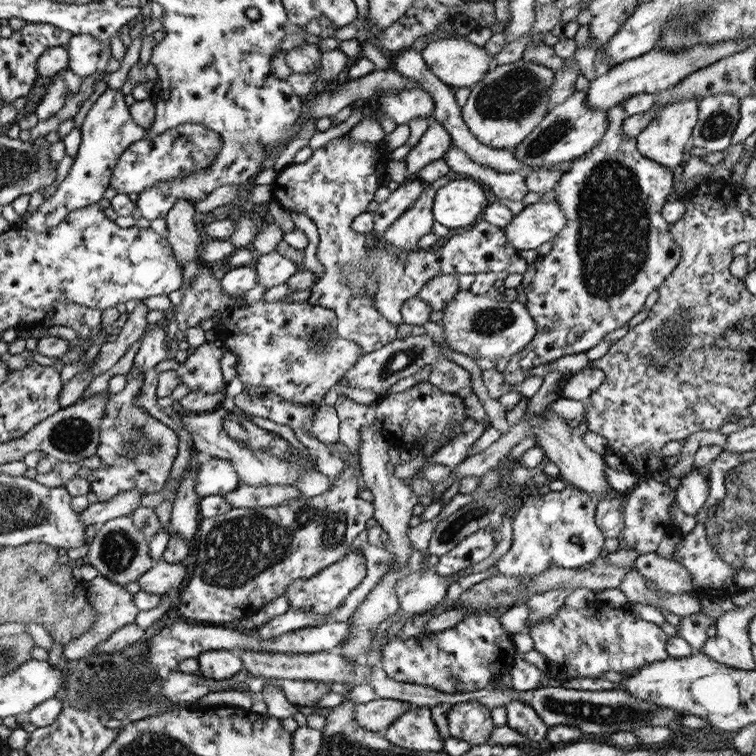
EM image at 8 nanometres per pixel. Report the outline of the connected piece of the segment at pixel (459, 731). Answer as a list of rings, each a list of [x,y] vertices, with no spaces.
[[[475,701],[452,704],[447,711],[447,726],[451,737],[464,740],[471,747],[484,743],[494,728],[490,709]]]

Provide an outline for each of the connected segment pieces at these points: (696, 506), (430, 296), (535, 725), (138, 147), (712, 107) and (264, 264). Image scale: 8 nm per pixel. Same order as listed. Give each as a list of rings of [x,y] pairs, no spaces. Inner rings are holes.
[[[693,465],[689,472],[679,477],[679,485],[674,490],[674,503],[689,516],[694,514],[701,508],[708,495],[708,477],[700,473],[700,468]]]
[[[438,274],[428,280],[416,296],[429,306],[430,311],[441,311],[455,297],[458,277],[454,274]]]
[[[514,700],[505,706],[506,725],[531,742],[541,742],[546,738],[548,726],[534,713],[534,710],[520,700]]]
[[[195,123],[178,124],[165,130],[161,134],[142,138],[132,142],[120,155],[113,167],[108,186],[115,190],[116,194],[137,194],[144,197],[146,189],[154,186],[156,182],[164,180],[181,179],[185,174],[192,174],[197,170],[202,170],[206,166],[212,166],[214,158],[220,152],[220,136],[211,132],[205,126]]]
[[[714,94],[697,104],[697,120],[689,138],[693,147],[705,148],[710,154],[727,148],[739,119],[739,98]]]
[[[275,251],[255,255],[250,264],[254,268],[256,278],[258,278],[256,282],[267,288],[283,285],[292,274],[301,270],[301,268],[296,268],[294,262],[288,258],[283,258]]]

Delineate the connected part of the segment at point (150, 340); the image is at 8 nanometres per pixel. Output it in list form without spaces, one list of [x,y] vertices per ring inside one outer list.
[[[149,324],[147,328],[148,331],[145,330],[139,338],[139,348],[132,364],[137,371],[141,371],[143,374],[165,360],[163,341],[168,334],[167,326],[161,328],[156,324]]]

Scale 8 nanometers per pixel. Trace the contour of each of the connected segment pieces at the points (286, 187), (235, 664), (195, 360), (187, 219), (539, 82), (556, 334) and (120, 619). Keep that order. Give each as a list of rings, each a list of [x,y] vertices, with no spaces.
[[[345,133],[341,137],[335,137],[323,146],[312,150],[311,156],[305,162],[292,163],[276,172],[274,179],[269,184],[273,201],[286,211],[301,212],[310,218],[318,232],[316,258],[325,271],[318,282],[313,284],[313,287],[311,286],[311,294],[305,302],[333,310],[337,320],[335,333],[340,338],[355,342],[357,348],[361,350],[360,356],[375,352],[375,350],[379,350],[397,339],[396,327],[373,309],[373,295],[367,296],[364,291],[359,292],[360,296],[353,295],[345,275],[345,273],[349,273],[350,267],[360,265],[363,259],[368,259],[366,249],[363,247],[365,246],[363,235],[351,230],[350,224],[356,216],[365,212],[367,203],[373,200],[373,192],[379,188],[381,180],[386,178],[385,166],[388,160],[389,157],[381,149],[379,142],[351,142]]]
[[[206,650],[196,659],[202,676],[214,681],[228,679],[242,669],[240,656],[235,651]]]
[[[217,338],[201,344],[195,350],[186,350],[187,359],[176,370],[179,383],[191,392],[222,392],[226,384],[220,371],[220,360],[225,351],[227,346],[223,346],[223,342]]]
[[[179,198],[164,216],[167,244],[176,261],[183,266],[187,260],[199,260],[198,250],[204,242],[198,226],[193,223],[194,202]]]
[[[519,60],[490,68],[487,74],[470,87],[469,96],[460,108],[460,115],[475,140],[494,149],[511,150],[533,130],[549,112],[547,90],[551,86],[554,71],[534,62]]]
[[[619,104],[610,107],[609,110],[607,110],[607,126],[597,141],[597,144],[594,144],[590,151],[583,153],[576,161],[573,161],[572,167],[560,176],[560,179],[556,182],[556,186],[553,188],[556,193],[554,200],[564,212],[564,217],[567,219],[567,222],[563,230],[560,230],[553,238],[553,245],[549,254],[538,256],[531,264],[527,265],[525,272],[522,274],[520,286],[522,287],[523,293],[525,293],[524,306],[529,312],[531,319],[535,321],[537,330],[535,336],[531,338],[531,342],[527,344],[523,350],[515,352],[515,355],[509,358],[509,362],[507,362],[507,366],[505,366],[503,372],[504,379],[509,385],[523,382],[523,380],[527,378],[527,373],[540,364],[545,365],[565,355],[585,353],[601,342],[603,336],[607,336],[609,332],[625,326],[626,322],[643,308],[643,304],[647,296],[649,296],[649,293],[653,292],[653,290],[665,280],[665,277],[675,268],[679,260],[679,247],[671,238],[670,232],[668,231],[669,224],[665,222],[664,218],[661,218],[660,215],[660,208],[670,200],[671,194],[673,194],[674,186],[677,183],[677,170],[669,170],[657,162],[653,162],[651,159],[639,154],[636,149],[636,139],[622,137],[620,135],[621,125],[625,118],[627,117]]]
[[[95,576],[85,585],[86,599],[90,607],[96,612],[96,617],[91,628],[83,631],[83,634],[72,638],[63,645],[61,654],[67,660],[79,660],[84,654],[92,652],[98,644],[101,644],[108,636],[118,628],[133,623],[135,615],[140,611],[132,603],[132,594],[123,590],[123,586],[114,584],[101,576]]]

